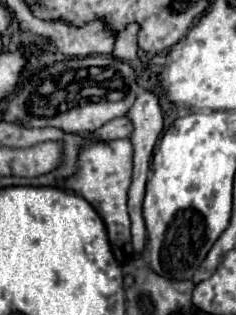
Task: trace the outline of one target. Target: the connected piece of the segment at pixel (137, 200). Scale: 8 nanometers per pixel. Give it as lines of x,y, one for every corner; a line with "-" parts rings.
143,92
139,94
139,98
135,100
133,108
129,108
127,118
133,126
133,132
129,136
131,144
133,144
133,182
129,188
129,216
131,216
131,234
133,234
133,248
135,254
139,254
145,248
145,222
143,222
143,194
145,194
145,180
147,180
147,172
149,172
149,158
153,154
153,148
163,132
163,114
159,108
159,100
153,92

